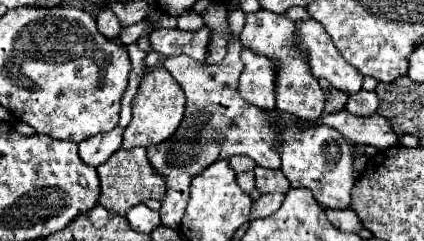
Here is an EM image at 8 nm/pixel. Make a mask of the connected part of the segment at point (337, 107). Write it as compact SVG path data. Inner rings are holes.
M320 81L324 93L326 93L326 105L324 105L324 113L322 115L330 115L330 113L336 113L336 111L342 111L346 107L346 101L348 101L348 95L340 89L334 89L328 81Z

